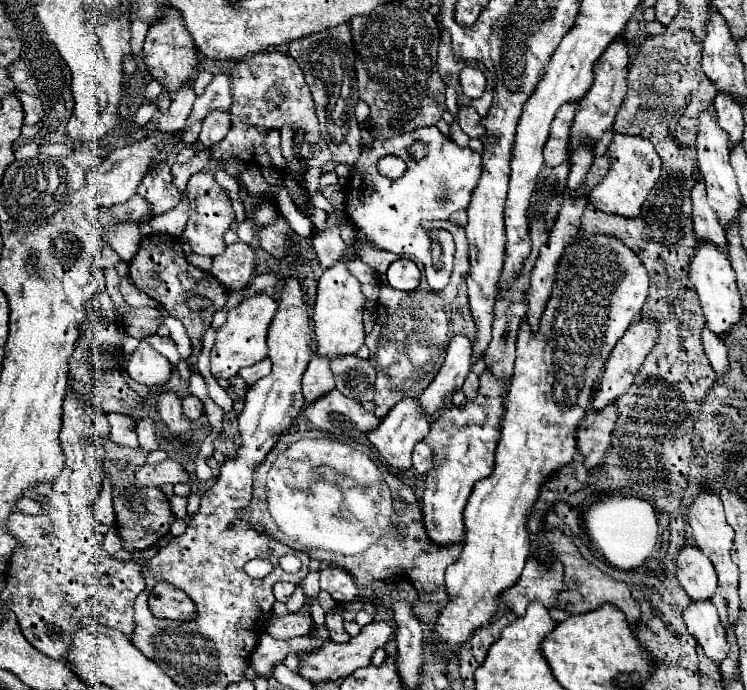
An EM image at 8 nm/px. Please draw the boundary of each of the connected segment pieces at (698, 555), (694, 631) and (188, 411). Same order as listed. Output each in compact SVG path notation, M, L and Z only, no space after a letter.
M685 546L679 550L677 578L691 600L711 600L717 590L715 568L697 546Z
M691 602L683 612L683 618L687 624L687 632L699 642L705 656L719 666L729 654L729 644L719 622L717 608L711 602Z
M189 394L189 396L183 398L181 404L183 404L183 414L185 414L189 420L201 418L201 414L203 414L203 402L201 402L197 396Z

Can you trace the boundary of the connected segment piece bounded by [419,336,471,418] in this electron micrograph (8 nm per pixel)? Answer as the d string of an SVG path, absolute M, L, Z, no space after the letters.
M455 336L447 348L445 362L433 382L419 396L419 406L427 418L437 418L437 412L451 406L453 392L457 392L471 370L471 340Z

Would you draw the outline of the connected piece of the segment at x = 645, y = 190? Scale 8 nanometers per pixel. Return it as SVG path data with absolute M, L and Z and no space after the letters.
M617 132L607 150L607 156L611 160L611 168L609 168L607 176L603 178L603 182L591 190L589 202L597 210L603 210L607 214L635 218L639 214L647 194L651 192L657 178L661 176L661 158L649 140L643 140L639 136L623 136Z

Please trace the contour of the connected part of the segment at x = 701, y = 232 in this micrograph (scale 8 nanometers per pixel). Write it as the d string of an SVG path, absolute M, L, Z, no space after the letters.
M699 180L695 184L695 188L691 190L691 198L693 198L693 230L695 230L695 238L697 240L707 238L719 250L725 250L727 248L725 230L719 226L719 220L715 218L715 212L711 210L711 206L707 202L703 180Z

